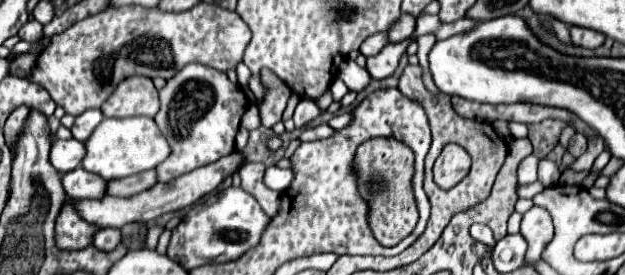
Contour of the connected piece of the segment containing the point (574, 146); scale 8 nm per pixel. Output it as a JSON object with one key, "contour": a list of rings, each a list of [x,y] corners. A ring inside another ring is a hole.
{"contour":[[[577,132],[577,134],[571,138],[571,142],[569,142],[569,146],[567,146],[567,152],[577,158],[577,156],[581,156],[585,150],[587,150],[587,138]]]}

